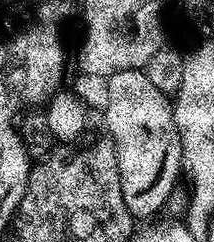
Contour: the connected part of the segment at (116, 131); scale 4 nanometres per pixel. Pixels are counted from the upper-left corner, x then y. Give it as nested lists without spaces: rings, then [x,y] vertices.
[[[136,69],[113,73],[107,83],[107,131],[117,149],[117,169],[121,173],[121,193],[125,196],[125,205],[136,220],[147,221],[171,199],[175,191],[175,182],[180,182],[183,154],[181,137],[175,124],[175,108],[169,95],[157,89],[149,81],[146,70]]]

